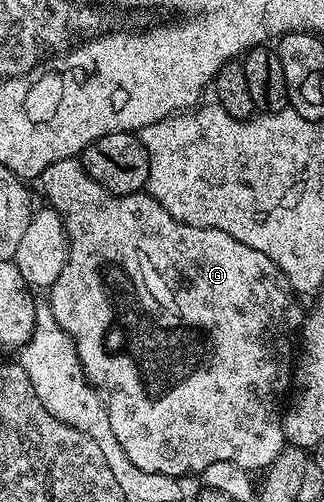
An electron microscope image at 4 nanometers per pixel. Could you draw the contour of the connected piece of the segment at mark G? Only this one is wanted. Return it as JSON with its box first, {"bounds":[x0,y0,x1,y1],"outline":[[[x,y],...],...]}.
{"bounds":[40,158,304,477],"outline":[[[81,158],[65,159],[48,165],[48,169],[44,169],[40,176],[40,190],[48,207],[62,218],[69,243],[63,272],[48,288],[52,317],[56,317],[60,329],[64,329],[68,337],[72,337],[88,382],[104,393],[112,431],[116,433],[116,441],[120,441],[124,453],[128,453],[128,461],[132,461],[136,469],[144,469],[144,473],[179,477],[197,476],[216,461],[236,461],[236,465],[251,473],[270,467],[272,461],[280,457],[283,447],[287,446],[286,434],[282,428],[283,412],[280,407],[278,411],[278,378],[291,374],[292,360],[296,355],[296,336],[301,332],[304,322],[304,307],[302,311],[298,304],[299,296],[284,277],[282,270],[271,259],[264,257],[260,249],[252,249],[252,245],[244,245],[244,241],[236,241],[236,237],[220,229],[193,227],[176,221],[176,217],[172,217],[172,213],[168,213],[168,209],[164,209],[164,205],[160,205],[160,201],[156,201],[149,193],[108,193],[100,185],[96,185],[92,177],[88,177]]]}

